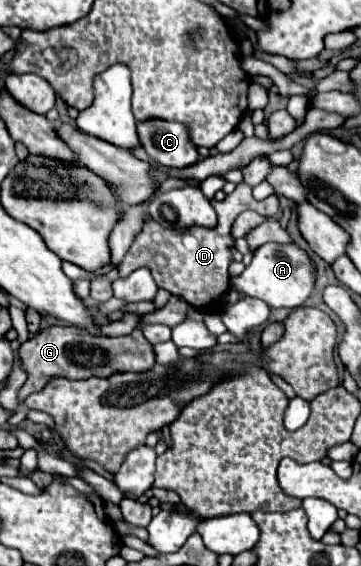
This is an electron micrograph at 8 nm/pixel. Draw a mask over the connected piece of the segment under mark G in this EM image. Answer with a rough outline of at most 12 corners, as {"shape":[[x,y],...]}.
{"shape":[[52,326],[20,346],[18,406],[50,376],[84,380],[148,372],[154,350]]}

